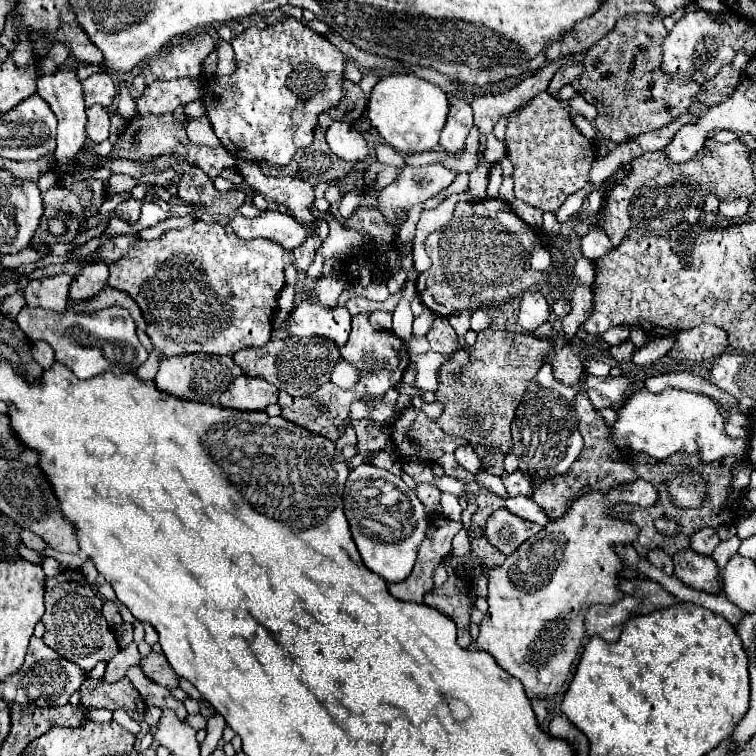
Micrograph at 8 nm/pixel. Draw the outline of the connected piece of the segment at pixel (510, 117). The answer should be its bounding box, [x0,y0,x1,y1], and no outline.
[505,92,597,212]

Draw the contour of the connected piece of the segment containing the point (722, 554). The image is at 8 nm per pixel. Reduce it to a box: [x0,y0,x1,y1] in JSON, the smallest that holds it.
[713,536,741,574]

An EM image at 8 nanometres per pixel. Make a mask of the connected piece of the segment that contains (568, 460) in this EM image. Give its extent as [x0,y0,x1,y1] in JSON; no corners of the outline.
[513,362,583,480]

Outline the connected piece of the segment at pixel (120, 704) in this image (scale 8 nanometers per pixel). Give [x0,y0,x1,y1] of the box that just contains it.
[81,678,145,722]

